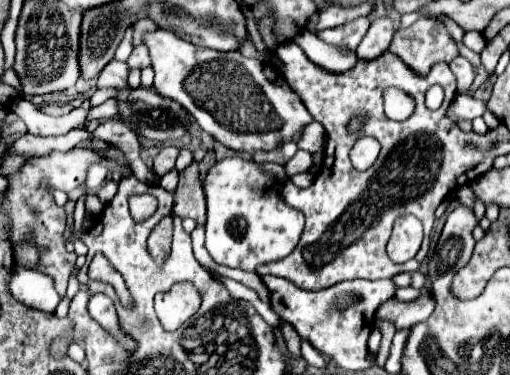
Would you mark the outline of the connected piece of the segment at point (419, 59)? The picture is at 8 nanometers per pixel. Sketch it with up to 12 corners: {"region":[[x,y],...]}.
{"region":[[443,21],[397,29],[389,51],[417,75],[459,49]]}

